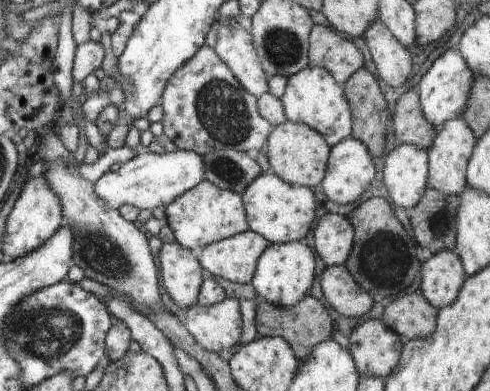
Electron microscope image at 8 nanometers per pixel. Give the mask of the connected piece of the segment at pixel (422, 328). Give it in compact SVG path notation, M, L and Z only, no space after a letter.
M418 290L403 294L385 305L382 320L405 342L432 335L436 329L437 313L438 309Z

